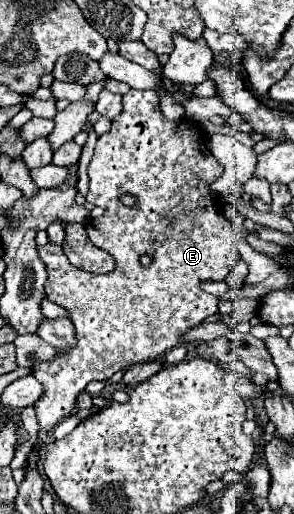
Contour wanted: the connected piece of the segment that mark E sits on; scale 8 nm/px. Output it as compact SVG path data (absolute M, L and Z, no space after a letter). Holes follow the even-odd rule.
M129 90L125 96L123 96L123 114L119 118L113 120L113 126L107 134L99 136L97 140L97 146L95 146L95 154L93 154L93 160L89 164L89 194L87 194L87 200L95 202L97 206L105 206L105 212L103 216L99 216L97 220L89 220L87 222L87 232L89 232L89 238L91 242L98 248L103 248L107 252L111 252L115 256L115 270L113 272L107 272L107 274L91 274L91 272L85 272L81 268L75 268L67 256L63 254L61 246L59 244L45 244L45 246L37 246L37 254L39 258L45 262L45 268L47 268L47 282L45 282L45 296L65 308L71 316L71 322L75 324L75 332L77 332L77 346L69 352L59 352L57 358L53 362L39 362L33 366L33 376L43 384L43 396L41 400L35 402L35 412L37 412L37 422L39 422L39 432L37 432L37 442L35 446L31 448L31 454L41 448L47 440L47 434L49 430L59 424L63 418L67 418L71 414L71 410L75 408L75 400L79 396L79 392L85 390L85 386L91 382L91 380L107 380L111 378L117 370L125 370L125 368L131 368L133 364L141 364L141 362L153 362L153 360L159 360L161 356L165 356L169 350L173 350L175 346L179 346L179 336L183 336L183 332L187 332L189 328L201 324L207 316L213 316L217 314L217 302L219 298L217 296L211 296L207 292L201 290L201 284L203 282L211 282L211 280L225 280L229 276L229 272L233 270L233 266L237 264L239 260L239 252L235 248L235 232L229 224L229 220L219 212L215 200L209 196L209 184L223 172L223 166L215 160L215 156L209 152L207 148L207 142L205 142L207 134L193 122L171 122L167 120L163 114L161 114L161 108L159 108L159 96L153 92L153 90ZM121 194L133 194L137 198L137 204L133 208L127 208L119 202ZM143 254L151 254L153 256L153 262L149 266L143 266L141 264L141 256Z

